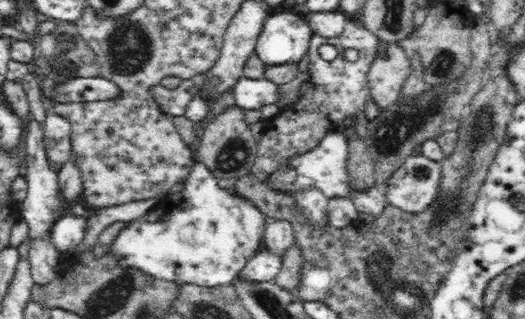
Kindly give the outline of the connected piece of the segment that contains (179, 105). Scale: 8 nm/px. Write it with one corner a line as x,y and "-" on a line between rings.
196,74
191,78
183,79
183,82
175,90
169,90
159,83
157,86
151,87
150,91
165,114
171,117
183,116
187,104
193,100
195,94
202,92
204,85
203,74

